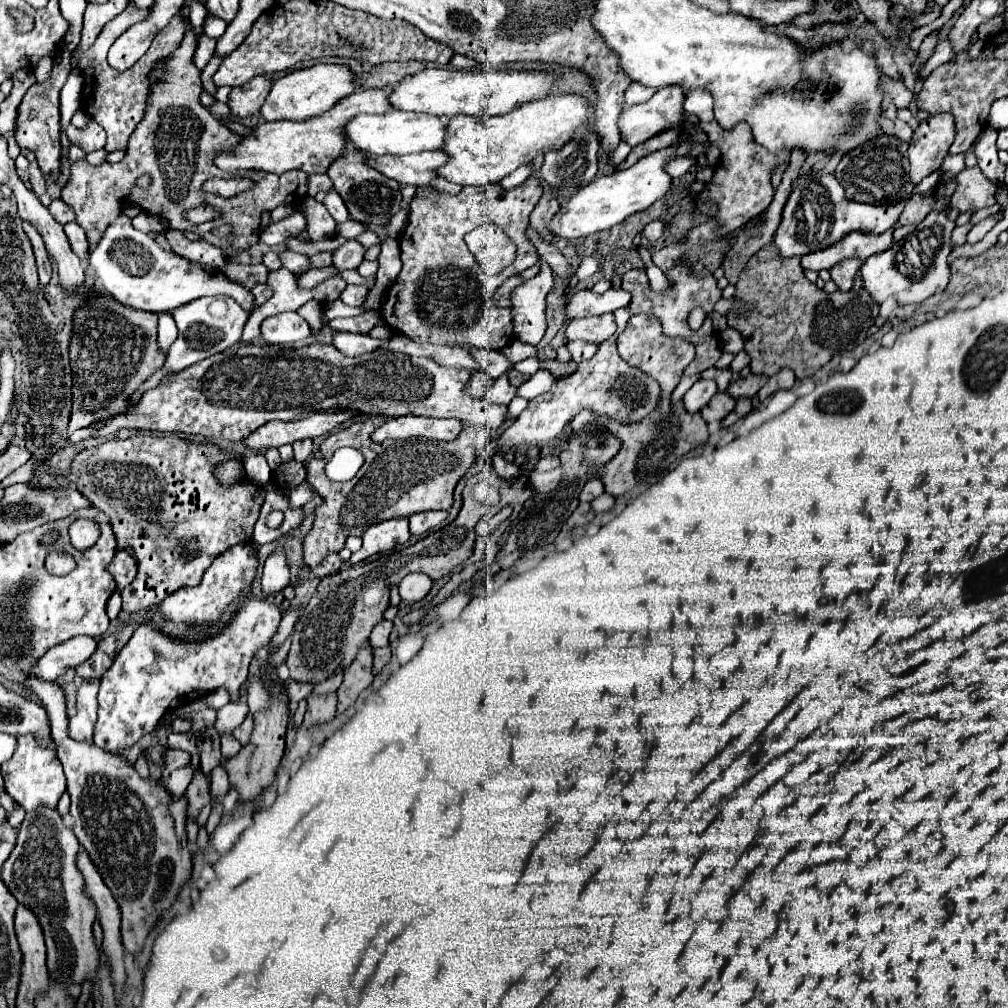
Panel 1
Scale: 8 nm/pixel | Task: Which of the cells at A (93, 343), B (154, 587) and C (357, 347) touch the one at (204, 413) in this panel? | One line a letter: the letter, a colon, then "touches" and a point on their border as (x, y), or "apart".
A: touches (120, 414)
B: touches (175, 434)
C: touches (350, 355)

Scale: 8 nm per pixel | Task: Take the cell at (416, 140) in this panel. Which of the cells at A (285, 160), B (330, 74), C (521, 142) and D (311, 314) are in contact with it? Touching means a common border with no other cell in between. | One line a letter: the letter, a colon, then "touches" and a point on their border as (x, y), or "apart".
A: touches (355, 116)
B: apart
C: touches (446, 134)
D: apart

